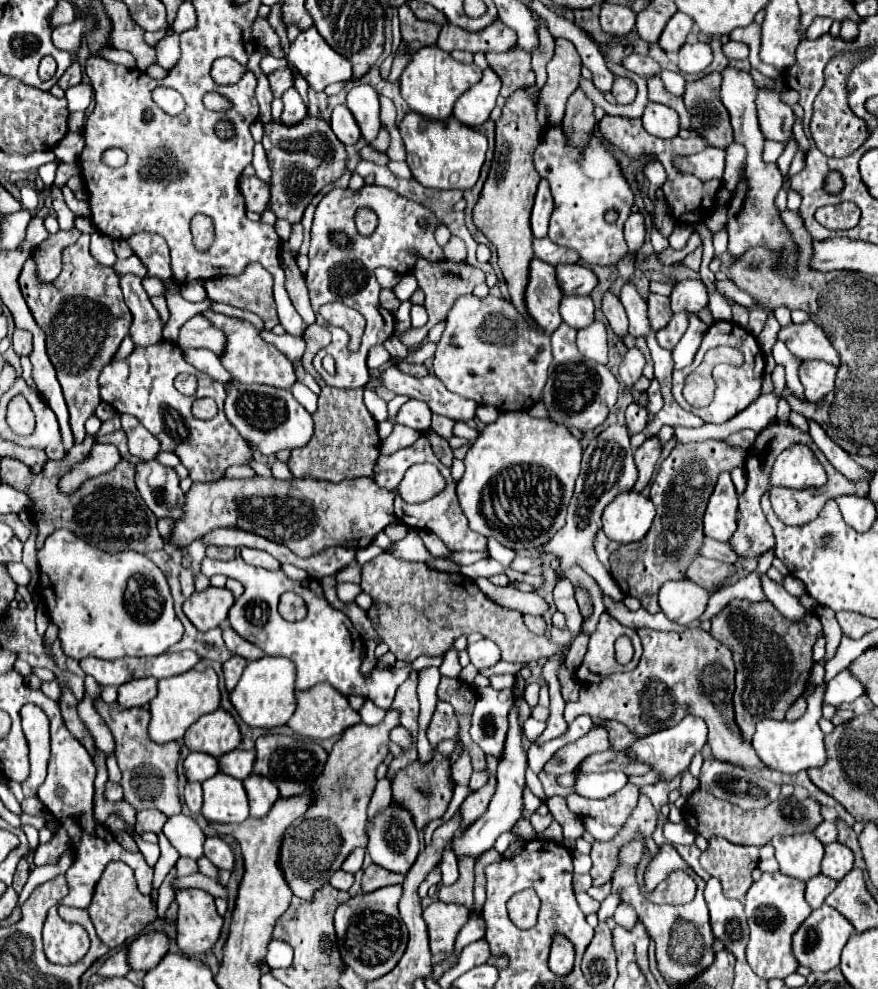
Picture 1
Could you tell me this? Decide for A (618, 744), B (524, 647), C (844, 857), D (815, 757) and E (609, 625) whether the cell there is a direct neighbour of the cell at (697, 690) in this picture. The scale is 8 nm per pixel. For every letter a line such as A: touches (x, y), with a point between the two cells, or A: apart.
A: touches (621, 724)
B: touches (578, 697)
C: apart
D: touches (757, 754)
E: touches (638, 660)

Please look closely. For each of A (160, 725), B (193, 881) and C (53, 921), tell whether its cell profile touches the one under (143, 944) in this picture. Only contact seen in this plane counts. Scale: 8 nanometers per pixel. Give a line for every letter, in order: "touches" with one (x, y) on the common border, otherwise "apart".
A: apart
B: apart
C: apart

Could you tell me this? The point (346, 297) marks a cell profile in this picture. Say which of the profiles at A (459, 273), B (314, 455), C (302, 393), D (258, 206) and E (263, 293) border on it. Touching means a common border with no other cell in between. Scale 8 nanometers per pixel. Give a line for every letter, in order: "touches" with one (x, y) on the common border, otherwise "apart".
A: touches (425, 258)
B: touches (325, 380)
C: apart
D: apart
E: apart

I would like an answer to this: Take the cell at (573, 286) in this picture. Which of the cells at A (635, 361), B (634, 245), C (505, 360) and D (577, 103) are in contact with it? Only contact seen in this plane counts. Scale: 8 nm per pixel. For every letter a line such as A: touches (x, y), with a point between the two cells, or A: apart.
A: apart
B: apart
C: apart
D: apart

